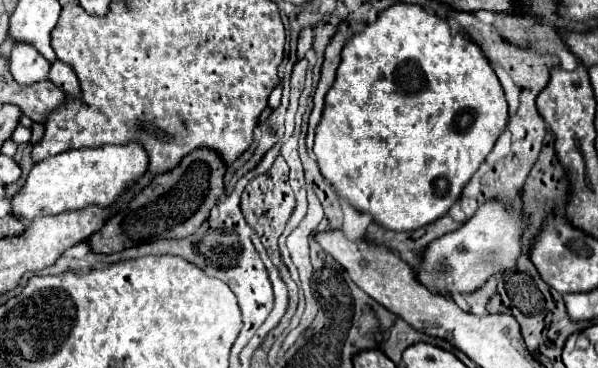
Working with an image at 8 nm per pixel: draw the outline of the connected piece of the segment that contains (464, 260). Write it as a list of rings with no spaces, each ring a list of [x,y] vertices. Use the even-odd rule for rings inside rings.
[[[493,200],[483,204],[465,226],[461,226],[451,234],[441,236],[427,248],[423,266],[417,272],[419,280],[425,286],[431,286],[435,292],[447,296],[449,296],[449,286],[445,284],[445,280],[451,280],[457,292],[477,290],[491,274],[511,268],[515,264],[515,258],[525,252],[521,242],[521,226],[523,220],[519,212],[509,214],[503,204]]]

